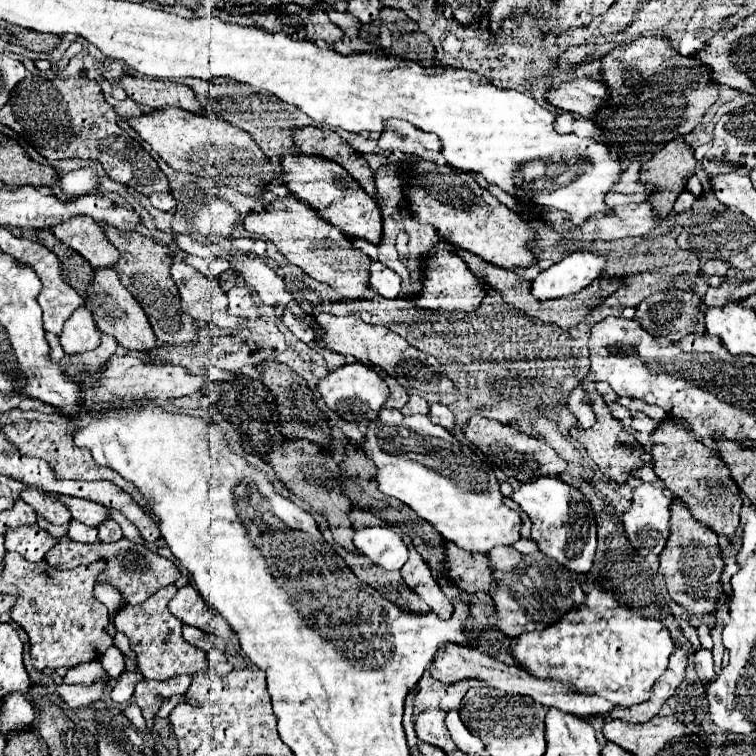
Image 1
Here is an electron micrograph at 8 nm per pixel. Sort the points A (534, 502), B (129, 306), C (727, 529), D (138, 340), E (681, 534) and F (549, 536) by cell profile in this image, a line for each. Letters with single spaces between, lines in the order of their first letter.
A F
B D
C
E

